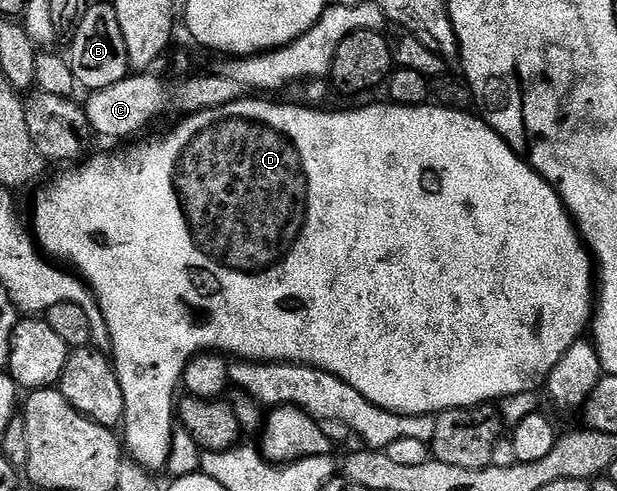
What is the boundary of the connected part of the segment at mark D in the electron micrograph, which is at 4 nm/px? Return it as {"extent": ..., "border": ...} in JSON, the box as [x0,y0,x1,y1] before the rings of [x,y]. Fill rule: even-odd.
{"extent":[31,98,595,474],"border":[[[242,98],[242,99],[239,99],[239,100],[236,100],[236,101],[235,101],[235,102],[231,102],[231,103],[230,103],[230,104],[228,104],[228,105],[227,105],[227,106],[219,106],[219,107],[218,107],[218,108],[212,108],[212,109],[211,109],[211,110],[203,110],[203,111],[202,111],[202,112],[194,112],[194,113],[192,113],[192,114],[189,114],[189,115],[186,115],[186,116],[185,116],[185,117],[184,117],[184,119],[182,119],[182,120],[185,120],[185,121],[183,121],[183,122],[182,122],[182,124],[181,124],[181,125],[179,125],[179,126],[178,126],[178,128],[173,128],[173,129],[171,129],[171,130],[170,130],[170,132],[169,132],[169,133],[167,133],[167,134],[166,134],[166,136],[161,136],[161,137],[159,137],[159,138],[158,138],[158,140],[149,140],[149,141],[147,141],[147,142],[146,142],[146,144],[141,144],[141,145],[139,145],[139,146],[138,146],[138,148],[133,148],[133,149],[131,149],[131,150],[130,150],[130,152],[129,152],[129,153],[127,153],[127,154],[126,154],[126,156],[113,156],[113,157],[109,157],[109,156],[97,156],[97,157],[95,157],[95,156],[96,156],[96,155],[94,155],[94,156],[93,156],[93,157],[92,157],[92,158],[89,158],[89,159],[86,159],[86,160],[85,160],[85,161],[84,161],[84,163],[82,163],[82,164],[81,164],[81,165],[80,165],[80,166],[73,166],[73,167],[70,167],[70,168],[69,168],[69,169],[68,169],[68,170],[65,170],[65,171],[62,171],[62,172],[65,172],[65,173],[63,173],[63,174],[62,174],[62,176],[57,176],[57,177],[55,177],[55,178],[54,178],[54,180],[53,180],[53,181],[51,181],[51,182],[50,182],[50,184],[49,184],[49,185],[47,185],[47,186],[46,186],[46,188],[45,188],[45,192],[41,192],[41,193],[39,193],[39,194],[38,194],[38,196],[37,196],[37,201],[35,201],[35,202],[34,202],[34,204],[33,204],[33,224],[32,224],[32,220],[31,220],[31,231],[32,231],[32,234],[33,234],[33,239],[34,239],[34,241],[35,241],[35,243],[36,243],[36,245],[37,245],[37,247],[38,247],[38,249],[40,249],[40,251],[41,251],[41,252],[42,252],[42,253],[44,253],[44,255],[45,255],[45,256],[46,256],[46,257],[49,257],[49,258],[52,258],[52,259],[53,259],[53,260],[54,260],[54,261],[57,261],[57,262],[60,262],[60,263],[61,263],[61,264],[62,264],[62,265],[65,265],[65,266],[68,266],[68,267],[69,267],[69,268],[70,268],[70,269],[72,269],[72,271],[73,271],[73,272],[74,272],[74,273],[76,273],[76,275],[78,275],[78,276],[80,276],[80,277],[81,277],[81,279],[82,279],[82,280],[84,280],[84,281],[85,281],[85,283],[86,283],[86,284],[88,284],[88,285],[89,285],[89,291],[90,291],[90,292],[92,292],[92,294],[93,294],[93,296],[94,296],[94,298],[96,298],[96,299],[97,299],[97,305],[98,305],[98,306],[99,306],[99,310],[103,310],[103,318],[104,318],[104,319],[105,319],[105,321],[106,321],[106,322],[107,322],[107,326],[108,326],[108,327],[109,327],[109,333],[110,333],[110,334],[111,334],[111,342],[112,342],[112,343],[113,343],[113,350],[112,350],[112,353],[111,353],[111,359],[112,359],[112,361],[113,361],[113,366],[114,366],[114,368],[116,368],[116,369],[117,369],[117,377],[118,377],[118,378],[119,378],[119,386],[123,386],[123,402],[124,402],[124,403],[125,403],[125,418],[124,418],[124,421],[123,421],[123,429],[124,429],[124,428],[125,428],[125,432],[124,432],[124,431],[123,431],[123,448],[124,448],[124,451],[125,451],[125,452],[126,452],[126,453],[128,453],[128,455],[129,455],[129,452],[130,452],[130,454],[131,454],[131,455],[133,455],[133,456],[130,456],[130,457],[131,457],[131,460],[132,460],[132,463],[134,463],[134,464],[136,464],[136,465],[137,465],[137,467],[138,467],[138,468],[140,468],[140,469],[142,469],[142,470],[144,470],[144,471],[145,471],[145,472],[146,472],[146,473],[149,473],[149,474],[154,474],[154,473],[153,473],[153,472],[157,472],[157,471],[159,471],[159,470],[160,470],[160,468],[161,468],[161,471],[162,471],[162,469],[164,469],[164,468],[165,468],[165,467],[166,467],[166,465],[168,465],[168,462],[169,462],[169,451],[170,451],[170,450],[171,450],[171,446],[172,446],[172,445],[173,445],[173,433],[174,433],[174,431],[175,431],[175,399],[174,399],[174,400],[173,400],[173,395],[175,395],[175,394],[176,394],[176,392],[179,392],[179,385],[180,385],[180,382],[181,382],[181,375],[182,375],[182,374],[183,374],[183,370],[184,370],[184,369],[185,369],[185,367],[186,367],[186,366],[188,366],[188,364],[189,364],[189,363],[191,363],[191,361],[193,361],[193,360],[194,360],[194,359],[195,359],[195,358],[196,358],[196,356],[199,356],[199,355],[202,355],[202,354],[213,354],[213,353],[217,353],[217,354],[224,354],[224,355],[225,355],[225,356],[226,356],[226,357],[229,357],[229,358],[236,358],[236,359],[237,359],[237,360],[238,360],[238,361],[255,361],[255,360],[264,360],[264,361],[266,361],[266,362],[272,362],[272,363],[274,363],[274,364],[310,364],[310,366],[311,366],[311,367],[313,367],[313,368],[318,368],[318,369],[319,369],[319,370],[323,370],[323,371],[324,371],[324,372],[330,372],[330,373],[331,373],[331,374],[335,374],[335,375],[336,375],[336,376],[337,376],[337,377],[338,377],[338,378],[339,378],[339,379],[341,379],[341,380],[342,380],[342,381],[343,381],[343,382],[347,382],[347,386],[355,386],[355,390],[359,390],[359,394],[363,394],[363,398],[367,398],[367,402],[371,402],[371,403],[372,403],[372,404],[374,404],[374,405],[375,405],[375,406],[379,406],[379,407],[380,407],[380,408],[382,408],[382,409],[383,409],[383,410],[387,410],[387,411],[388,411],[388,412],[398,412],[398,414],[399,414],[399,415],[400,415],[400,416],[431,416],[431,415],[434,415],[434,414],[440,414],[440,413],[442,413],[442,412],[446,412],[446,411],[447,411],[447,410],[451,410],[451,409],[452,409],[452,408],[474,408],[474,406],[476,406],[476,404],[488,404],[488,403],[490,403],[490,402],[498,402],[498,401],[497,401],[497,400],[501,400],[501,399],[503,399],[503,398],[504,398],[504,396],[521,396],[521,395],[523,395],[523,394],[524,394],[524,392],[529,392],[529,391],[531,391],[531,390],[532,390],[532,388],[537,388],[537,387],[539,387],[539,386],[540,386],[540,384],[541,384],[541,387],[542,387],[542,385],[544,385],[544,384],[545,384],[545,383],[546,383],[546,381],[548,381],[548,378],[549,378],[549,375],[550,375],[550,374],[551,374],[551,370],[555,370],[555,366],[556,366],[556,365],[558,365],[558,363],[559,363],[559,358],[563,358],[563,354],[567,354],[567,350],[571,350],[571,346],[572,346],[572,345],[573,345],[573,343],[574,343],[574,342],[575,342],[575,341],[577,341],[577,340],[579,340],[579,339],[582,339],[582,337],[584,337],[584,336],[585,336],[585,335],[586,335],[586,332],[587,332],[587,329],[588,329],[588,328],[589,328],[589,327],[590,327],[590,324],[591,324],[591,317],[592,317],[592,315],[593,315],[593,313],[594,313],[594,311],[595,311],[595,264],[594,264],[594,261],[593,261],[593,260],[592,260],[592,259],[591,259],[591,253],[590,253],[590,251],[589,251],[589,249],[588,249],[588,248],[586,248],[586,247],[585,247],[585,241],[584,241],[584,240],[582,240],[582,239],[581,239],[581,233],[580,233],[580,232],[578,232],[578,230],[577,230],[577,226],[576,226],[576,224],[574,224],[574,223],[573,223],[573,217],[572,217],[572,216],[570,216],[570,214],[569,214],[569,211],[568,211],[568,210],[567,210],[567,209],[566,209],[566,208],[565,208],[565,203],[563,203],[563,201],[561,201],[561,196],[560,196],[560,195],[559,195],[559,194],[558,194],[558,192],[557,192],[557,190],[556,190],[556,188],[554,188],[554,187],[553,187],[553,185],[551,185],[551,184],[548,184],[548,182],[547,182],[547,181],[546,181],[546,180],[545,180],[545,179],[544,179],[544,178],[542,178],[542,176],[541,176],[541,175],[539,175],[539,173],[537,173],[537,171],[535,171],[535,170],[534,170],[534,169],[533,169],[533,168],[532,168],[532,167],[531,167],[531,165],[529,165],[529,163],[528,163],[528,162],[526,162],[526,161],[525,161],[525,160],[522,160],[522,159],[521,159],[521,157],[520,157],[520,156],[517,156],[517,155],[516,155],[516,154],[515,154],[515,150],[511,150],[511,146],[510,146],[510,145],[509,145],[509,144],[508,144],[508,142],[507,142],[507,141],[505,141],[505,140],[504,140],[504,138],[502,138],[502,136],[500,136],[500,134],[499,134],[499,133],[498,133],[498,132],[497,132],[497,131],[495,131],[495,130],[494,130],[494,129],[493,129],[493,127],[492,127],[492,126],[491,126],[491,125],[489,125],[489,124],[486,124],[486,123],[485,123],[485,121],[484,121],[484,120],[482,120],[482,119],[481,119],[481,117],[480,117],[480,115],[477,115],[477,114],[470,114],[470,113],[469,113],[469,112],[468,112],[468,111],[464,111],[464,112],[456,112],[456,111],[455,111],[455,109],[453,109],[453,108],[442,108],[442,107],[440,107],[440,106],[434,106],[434,105],[433,105],[433,104],[432,104],[432,103],[428,103],[428,104],[420,104],[420,105],[419,105],[419,107],[417,107],[417,108],[412,108],[412,107],[411,107],[411,106],[403,106],[403,105],[402,105],[402,104],[395,104],[395,103],[392,103],[392,102],[384,102],[384,103],[385,103],[385,104],[369,104],[369,105],[367,105],[367,106],[366,106],[366,108],[353,108],[353,109],[351,109],[351,110],[350,110],[350,112],[321,112],[321,111],[325,111],[325,110],[322,110],[322,109],[321,109],[321,108],[320,108],[320,107],[317,107],[317,106],[302,106],[302,105],[301,105],[301,104],[300,104],[300,103],[298,103],[298,104],[299,104],[299,105],[297,105],[297,104],[272,104],[272,102],[271,102],[271,101],[269,101],[269,100],[272,100],[272,99],[269,99],[269,98]]]}

